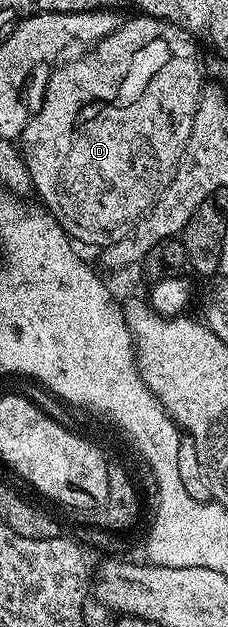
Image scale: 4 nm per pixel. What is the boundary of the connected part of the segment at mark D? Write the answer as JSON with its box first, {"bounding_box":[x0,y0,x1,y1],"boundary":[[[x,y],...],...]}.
{"bounding_box":[22,17,206,249],"boundary":[[[136,17],[133,23],[121,22],[119,29],[95,44],[89,50],[92,52],[85,59],[80,59],[77,63],[68,63],[65,67],[57,66],[47,76],[49,79],[44,87],[44,100],[41,101],[37,111],[35,108],[34,114],[24,127],[22,154],[24,164],[28,167],[32,178],[35,194],[40,194],[41,201],[45,203],[41,204],[77,244],[89,243],[92,247],[103,249],[114,241],[126,237],[132,232],[133,227],[151,211],[160,194],[166,189],[166,185],[170,185],[176,166],[180,163],[182,153],[186,149],[186,141],[190,141],[190,129],[194,125],[194,113],[200,100],[200,91],[206,86],[204,67],[200,64],[200,51],[196,47],[199,47],[197,40],[189,37],[180,28],[172,26],[171,23],[165,23],[162,19]]]}

